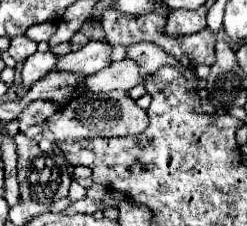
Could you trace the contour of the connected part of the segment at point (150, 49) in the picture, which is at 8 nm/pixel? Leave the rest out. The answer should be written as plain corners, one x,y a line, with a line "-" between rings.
140,41
140,43
132,45
128,49
126,57
132,57
134,61
138,61
138,65
144,69
144,73
156,73
164,65
174,65
178,70
185,70
180,65
180,61
176,61
174,55
166,53
160,45
150,43
150,41

